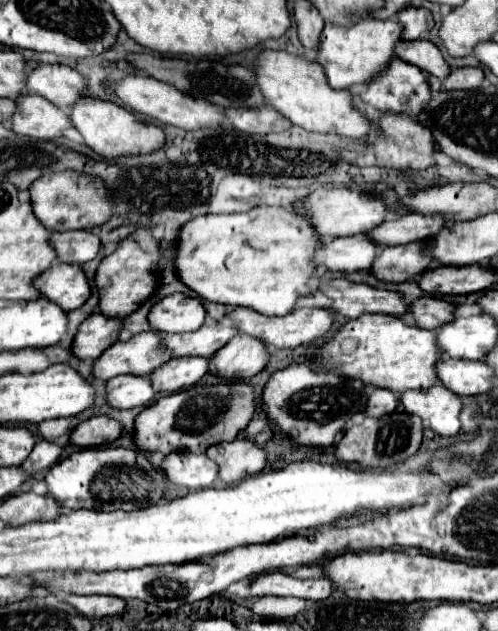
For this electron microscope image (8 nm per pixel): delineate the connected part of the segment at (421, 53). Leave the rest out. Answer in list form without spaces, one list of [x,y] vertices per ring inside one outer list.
[[[415,39],[415,41],[399,41],[395,45],[395,55],[403,59],[405,63],[417,65],[421,71],[427,71],[433,77],[445,79],[449,75],[449,65],[445,63],[441,51],[427,39]]]

